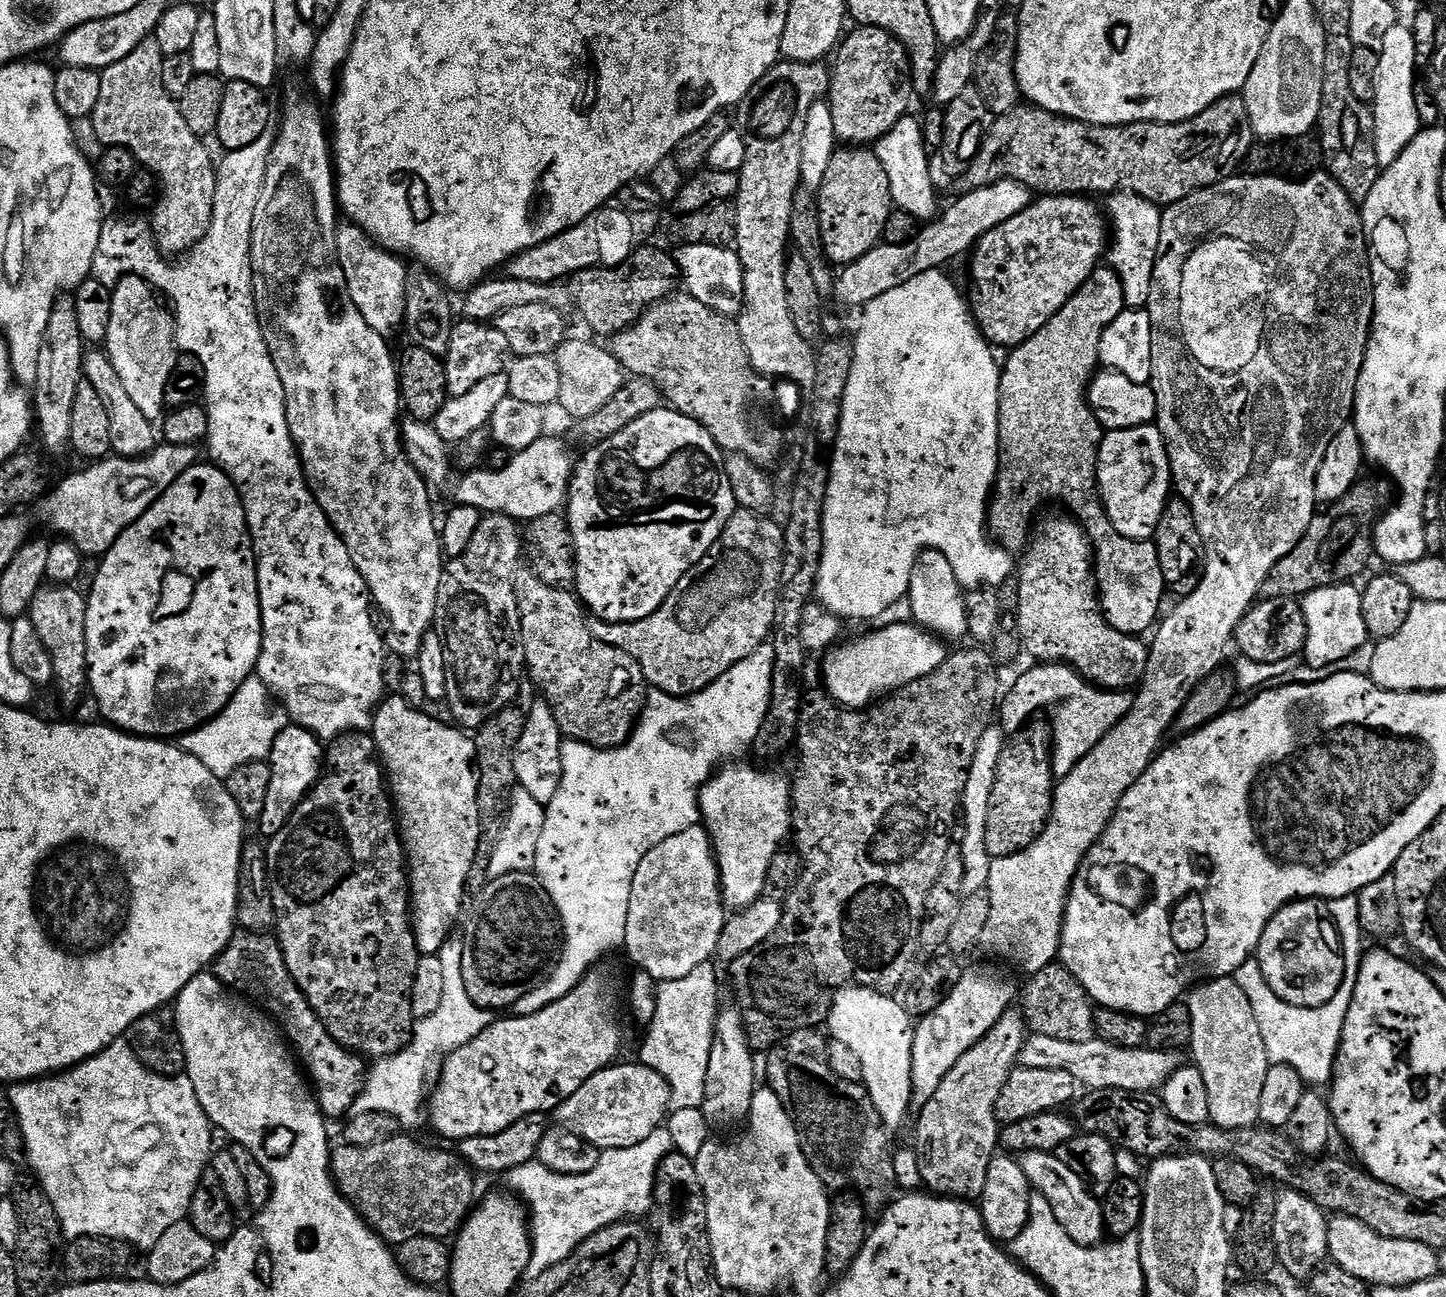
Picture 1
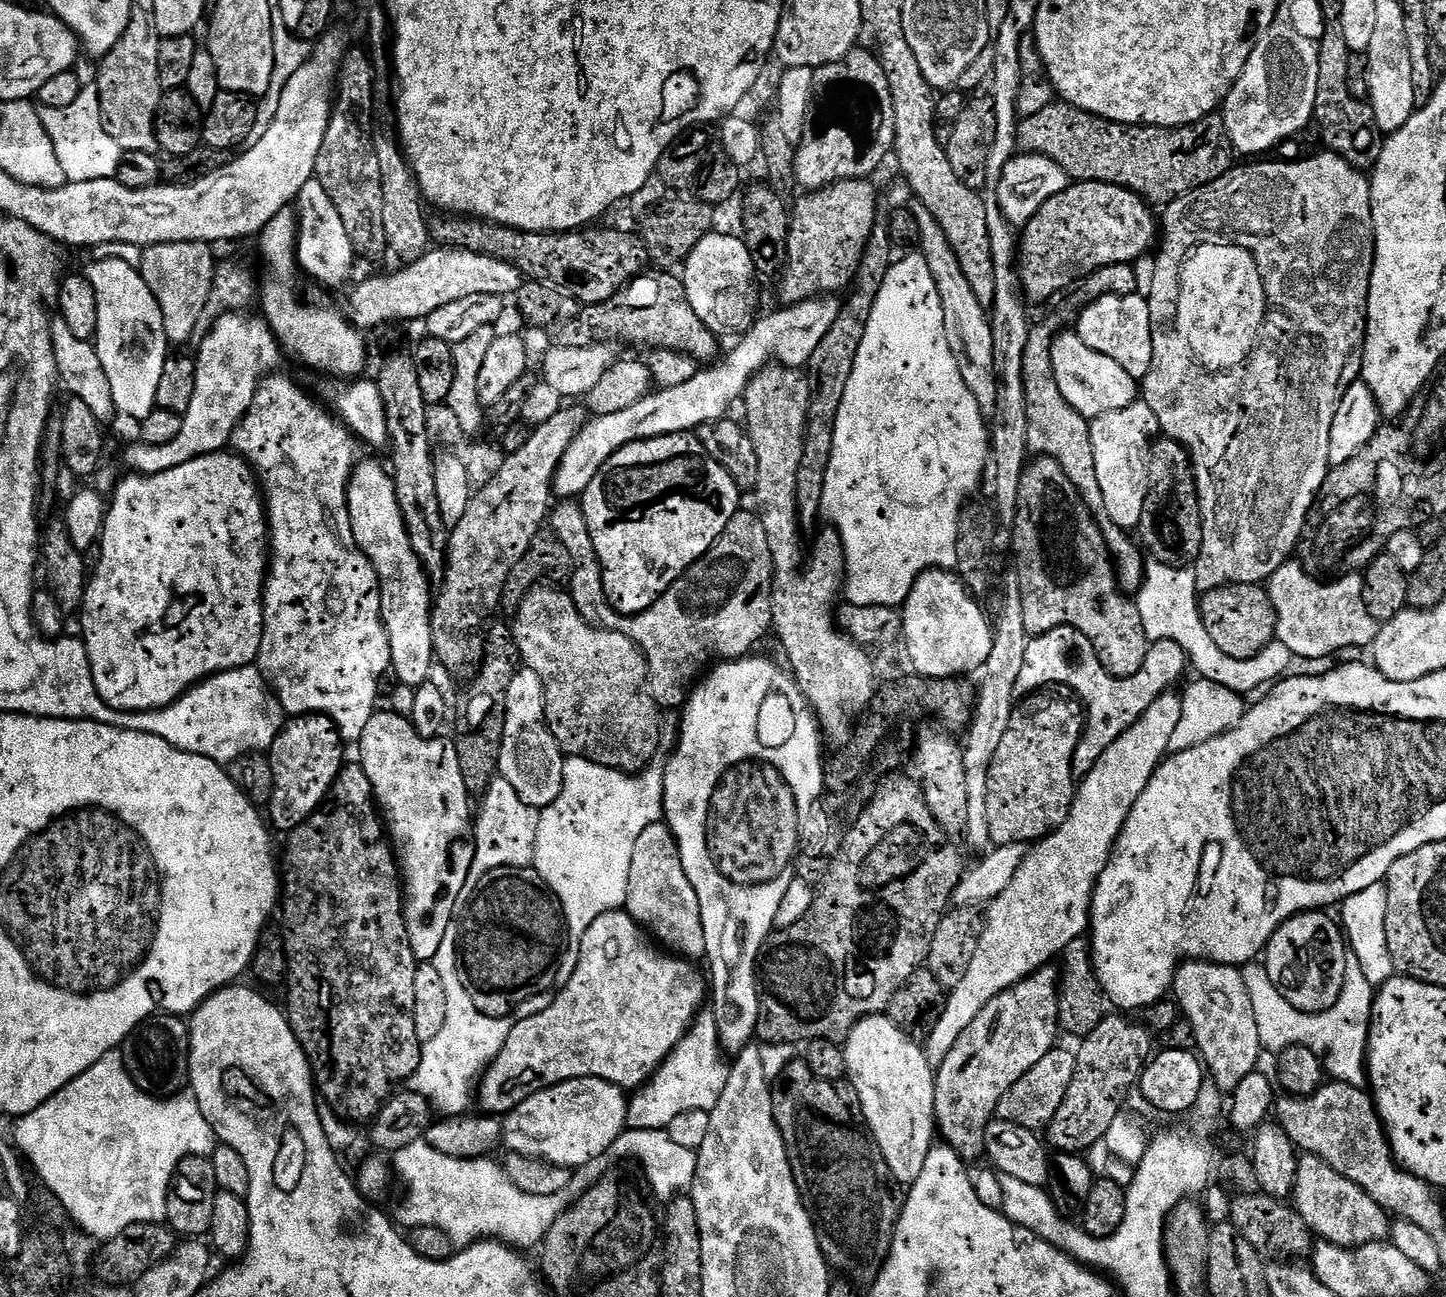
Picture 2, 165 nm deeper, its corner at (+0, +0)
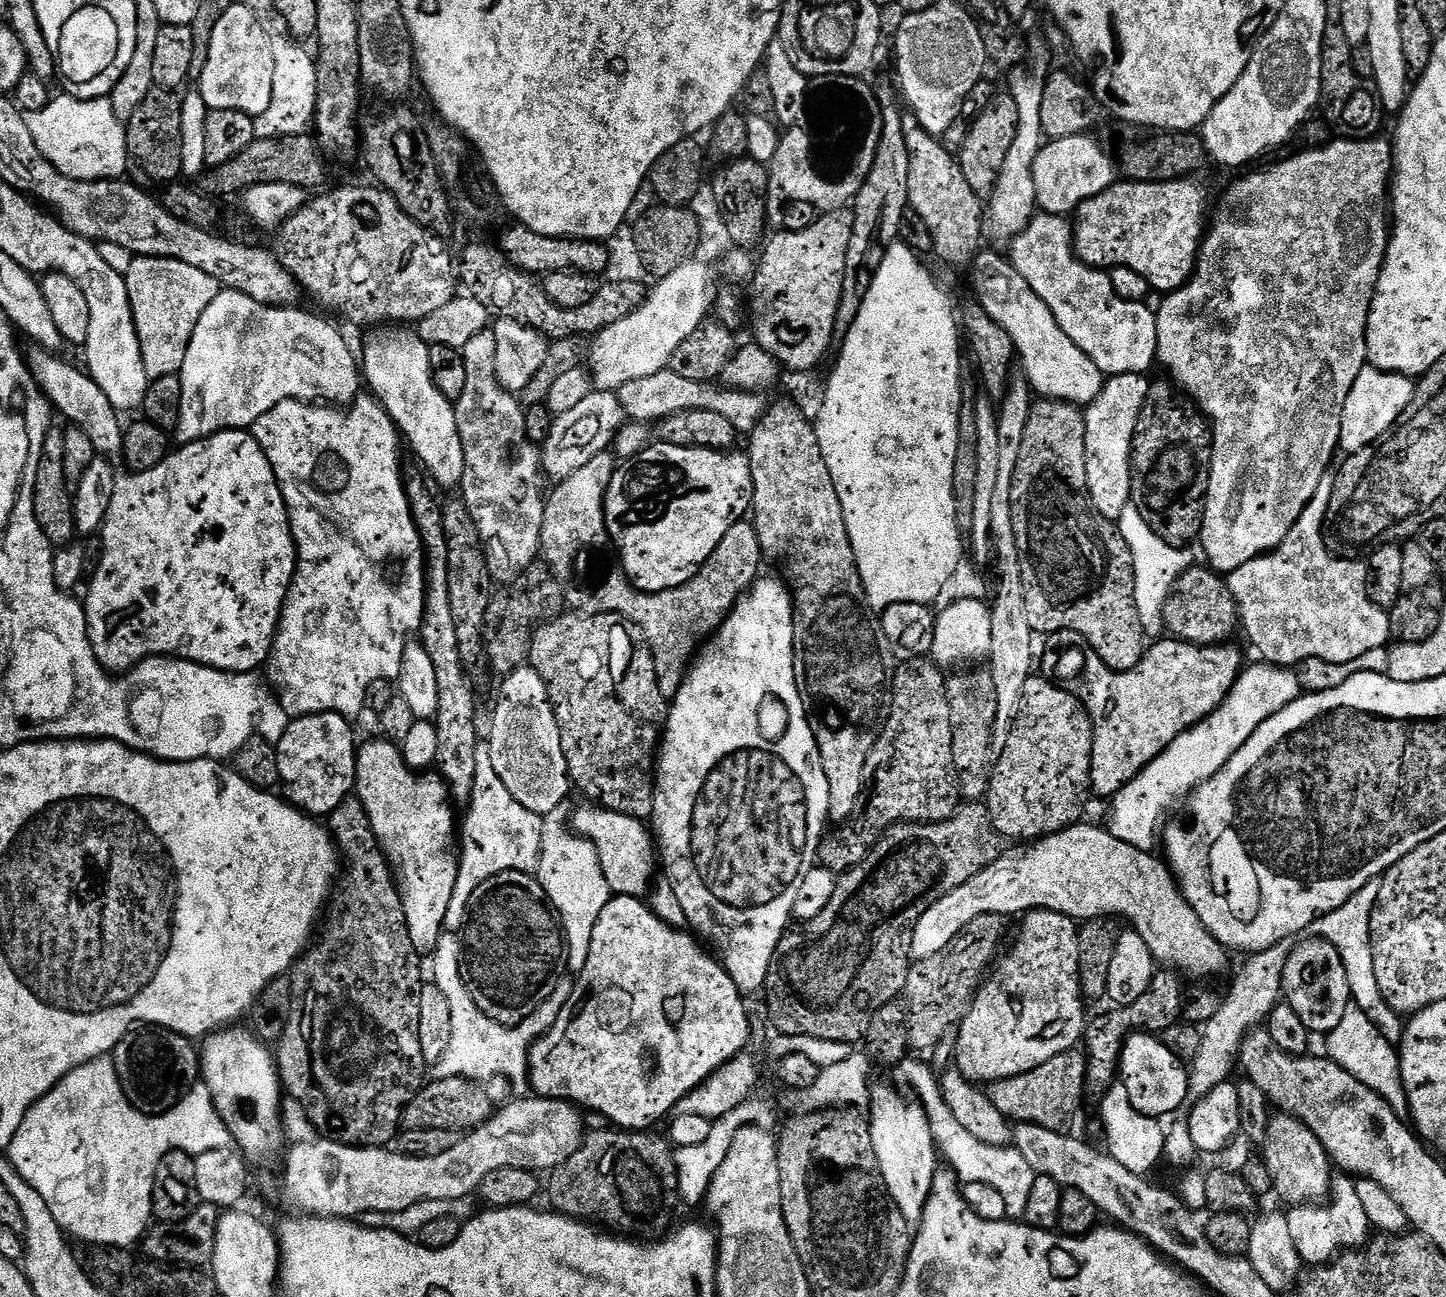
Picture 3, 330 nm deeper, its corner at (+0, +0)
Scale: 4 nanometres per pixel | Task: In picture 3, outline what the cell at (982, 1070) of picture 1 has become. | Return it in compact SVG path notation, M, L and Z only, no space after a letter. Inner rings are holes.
M1043 910L1028 912L1022 921L1024 925L1021 926L1012 949L999 957L990 975L976 989L976 994L958 1025L960 1037L956 1036L954 1040L954 1068L973 1086L987 1086L995 1080L1026 1074L1042 1066L1042 1062L1050 1062L1050 1058L1058 1054L1073 1051L1086 1032L1086 1001L1080 991L1080 929L1077 921L1066 914Z

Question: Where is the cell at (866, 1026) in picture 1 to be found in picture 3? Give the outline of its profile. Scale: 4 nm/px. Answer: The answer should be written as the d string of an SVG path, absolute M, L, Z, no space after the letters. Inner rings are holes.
M880 1084L877 1088L875 1085L870 1092L872 1116L868 1129L888 1196L898 1206L908 1225L916 1226L924 1219L930 1190L934 1186L938 1149L928 1125L928 1115L919 1103L911 1103L907 1104L890 1085Z

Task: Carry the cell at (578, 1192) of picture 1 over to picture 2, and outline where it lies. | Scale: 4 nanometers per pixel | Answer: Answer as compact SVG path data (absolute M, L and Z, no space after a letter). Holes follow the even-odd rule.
M625 1130L603 1156L575 1169L567 1192L549 1196L535 1196L518 1190L503 1163L495 1164L495 1159L450 1158L450 1154L438 1154L427 1139L422 1139L410 1142L410 1146L402 1146L402 1150L394 1153L394 1172L405 1188L394 1220L408 1230L418 1226L434 1226L447 1232L456 1250L486 1240L494 1240L517 1250L529 1250L535 1244L536 1247L543 1245L546 1234L570 1207L570 1201L575 1202L590 1191L613 1166L623 1161L620 1160L623 1156L628 1159L625 1161L639 1165L662 1202L671 1202L677 1196L685 1195L696 1177L697 1153L677 1146L664 1130Z

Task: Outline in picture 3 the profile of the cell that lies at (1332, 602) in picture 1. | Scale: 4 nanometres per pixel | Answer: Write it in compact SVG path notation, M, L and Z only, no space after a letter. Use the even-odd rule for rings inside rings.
M1328 478L1321 482L1306 510L1302 510L1298 522L1294 522L1290 534L1286 534L1275 550L1227 573L1228 589L1240 607L1242 632L1260 651L1261 661L1277 666L1296 666L1292 664L1300 664L1303 660L1325 660L1328 664L1352 666L1362 654L1389 643L1392 631L1388 612L1370 602L1368 597L1367 563L1334 556L1324 538L1324 519L1330 506L1332 485L1333 481Z

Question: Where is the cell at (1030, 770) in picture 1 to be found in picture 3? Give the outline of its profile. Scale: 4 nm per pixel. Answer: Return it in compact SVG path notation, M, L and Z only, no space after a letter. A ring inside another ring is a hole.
M1033 674L1026 682L1026 690L1014 717L1012 730L1008 733L1008 741L999 749L998 759L991 769L986 797L986 814L992 819L992 825L997 828L1000 835L1009 841L1026 840L1024 842L1035 842L1041 837L1053 835L1055 832L1062 832L1072 824L1081 823L1085 819L1084 807L1088 804L1088 796L1091 797L1092 795L1092 717L1084 709L1084 704L1077 696L1073 696L1067 688L1053 682L1051 679L1045 678L1043 675Z

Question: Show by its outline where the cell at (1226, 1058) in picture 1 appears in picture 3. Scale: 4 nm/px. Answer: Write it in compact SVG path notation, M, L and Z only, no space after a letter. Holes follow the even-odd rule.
M1089 822L1072 824L1062 832L1041 837L1018 854L1007 853L986 868L944 895L918 920L912 932L911 954L915 961L925 960L940 953L974 919L983 914L998 914L1008 918L1030 911L1049 911L1066 914L1072 920L1121 918L1128 920L1131 929L1146 943L1153 961L1175 970L1185 977L1193 976L1196 982L1208 982L1211 976L1220 976L1228 968L1227 949L1210 934L1208 927L1198 918L1197 912L1186 902L1183 891L1172 875L1169 865L1158 860L1152 852L1138 850L1121 839L1114 838L1109 829Z

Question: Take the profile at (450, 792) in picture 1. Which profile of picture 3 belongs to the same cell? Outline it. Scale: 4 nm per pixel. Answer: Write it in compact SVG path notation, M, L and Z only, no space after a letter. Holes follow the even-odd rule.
M387 738L361 743L356 754L355 799L362 802L370 818L370 826L378 838L380 848L388 863L392 865L396 877L396 887L400 889L402 906L406 914L406 926L410 930L410 942L422 958L433 955L439 938L445 933L446 910L454 898L454 886L458 882L460 854L458 851L458 818L452 809L454 805L450 789L439 774L421 774L404 761L403 751Z

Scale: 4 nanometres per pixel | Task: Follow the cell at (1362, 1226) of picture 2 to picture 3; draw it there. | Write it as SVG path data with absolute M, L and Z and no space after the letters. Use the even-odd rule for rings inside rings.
M1276 1114L1268 1121L1268 1133L1262 1145L1262 1158L1270 1170L1272 1192L1288 1206L1316 1204L1329 1199L1334 1179L1334 1165L1328 1159L1322 1142L1301 1120L1287 1114Z

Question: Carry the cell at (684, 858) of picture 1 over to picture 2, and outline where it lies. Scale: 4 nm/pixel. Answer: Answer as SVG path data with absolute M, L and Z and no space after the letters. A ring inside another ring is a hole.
M667 823L651 824L642 830L638 843L634 845L634 862L630 862L630 882L628 883L628 903L626 911L645 933L657 936L665 944L669 953L680 958L696 962L706 953L706 938L702 930L702 910L698 906L698 894L694 886L690 886L690 878L686 878L686 870L682 870L682 858L678 850L678 842L668 828Z

